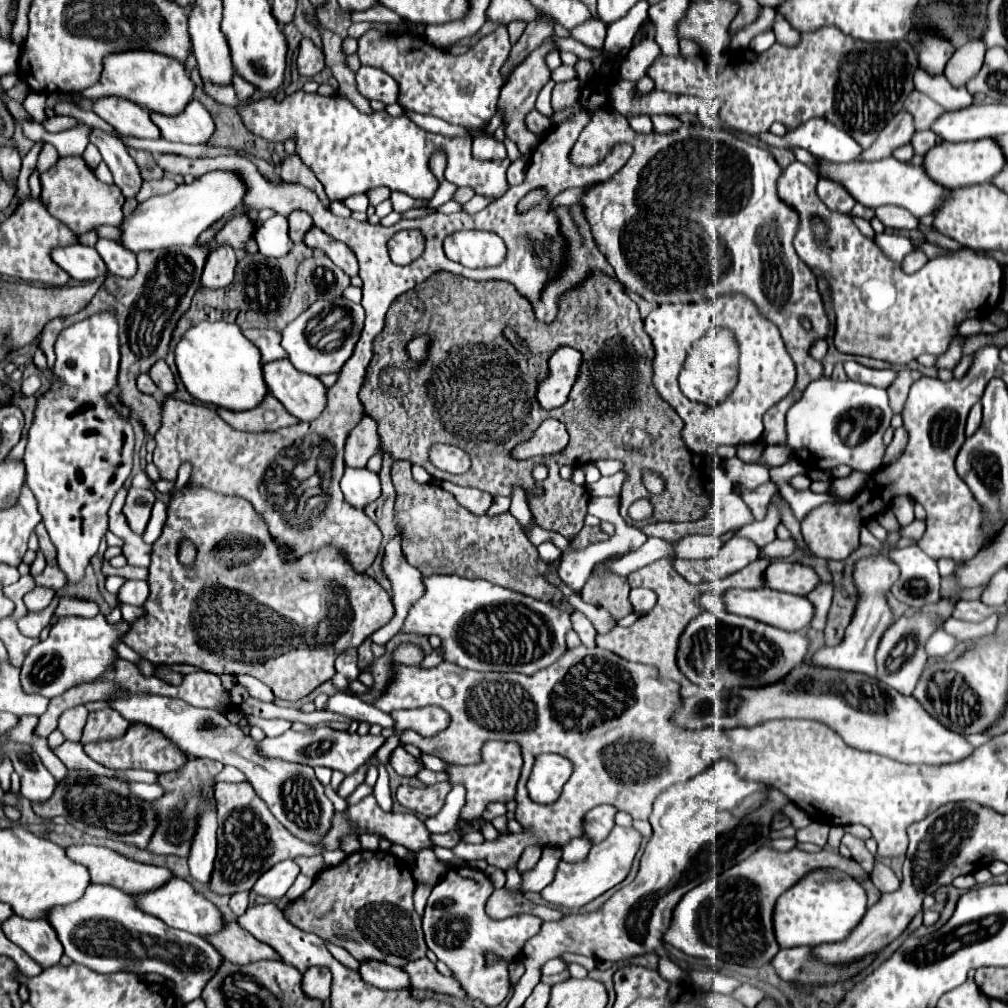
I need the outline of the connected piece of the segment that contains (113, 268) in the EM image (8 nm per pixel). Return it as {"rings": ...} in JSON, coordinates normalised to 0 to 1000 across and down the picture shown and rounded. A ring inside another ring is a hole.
{"rings":[[[97,238],[95,248],[103,258],[107,272],[121,276],[129,276],[135,272],[135,254],[131,250],[125,250],[125,246],[121,246],[117,240]]]}

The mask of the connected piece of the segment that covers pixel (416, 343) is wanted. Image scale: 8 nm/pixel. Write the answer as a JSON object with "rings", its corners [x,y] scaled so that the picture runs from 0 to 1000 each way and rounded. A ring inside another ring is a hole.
{"rings":[[[417,333],[417,335],[411,335],[407,341],[405,341],[405,351],[407,351],[407,355],[411,355],[411,357],[419,357],[419,355],[423,355],[423,347],[425,347],[425,333]]]}

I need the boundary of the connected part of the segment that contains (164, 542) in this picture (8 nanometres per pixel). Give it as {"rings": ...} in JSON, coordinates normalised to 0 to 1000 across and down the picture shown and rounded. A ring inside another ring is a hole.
{"rings":[[[183,482],[181,486],[171,490],[161,532],[151,542],[151,560],[149,560],[149,567],[147,567],[149,591],[141,601],[143,611],[139,611],[137,615],[133,615],[129,619],[129,627],[121,633],[121,637],[125,641],[129,641],[133,647],[137,647],[141,653],[149,655],[151,659],[190,659],[208,669],[230,669],[230,671],[248,669],[248,671],[260,675],[264,681],[268,681],[270,687],[274,688],[274,692],[286,694],[286,696],[300,694],[302,690],[306,690],[310,685],[313,685],[317,679],[321,679],[323,675],[327,675],[333,669],[331,655],[341,645],[355,643],[363,633],[367,633],[373,625],[377,625],[383,617],[389,615],[391,601],[389,601],[387,589],[383,585],[379,585],[379,581],[373,575],[369,575],[363,569],[353,569],[347,563],[347,560],[343,560],[341,552],[335,550],[335,546],[331,546],[327,542],[319,544],[313,550],[304,550],[302,554],[298,554],[298,558],[292,558],[292,560],[282,560],[280,550],[282,550],[282,544],[270,536],[264,520],[260,518],[260,514],[254,510],[254,506],[248,502],[246,496],[236,494],[236,492],[222,492],[222,490],[216,490],[216,488],[200,484],[200,482]],[[181,536],[188,536],[194,542],[196,554],[192,556],[192,563],[185,563],[183,560],[177,558],[177,544],[179,544]]]}

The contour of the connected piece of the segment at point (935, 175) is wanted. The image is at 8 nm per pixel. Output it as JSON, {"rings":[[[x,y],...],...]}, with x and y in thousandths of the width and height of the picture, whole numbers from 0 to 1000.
{"rings":[[[966,139],[966,141],[935,141],[923,147],[917,155],[915,165],[921,169],[923,179],[931,179],[937,187],[952,187],[958,183],[982,181],[998,163],[992,145],[986,139]]]}

